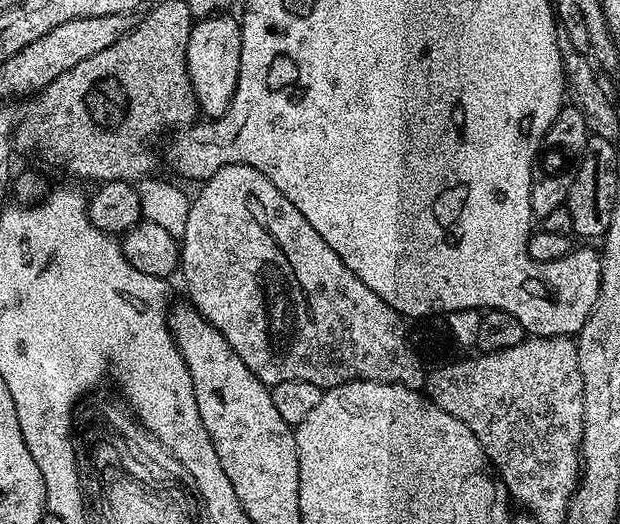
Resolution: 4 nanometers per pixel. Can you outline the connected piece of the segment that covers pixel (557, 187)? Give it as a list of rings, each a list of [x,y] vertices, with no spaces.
[[[565,106],[557,114],[553,126],[543,139],[542,151],[535,158],[535,165],[531,171],[531,185],[529,186],[529,206],[532,217],[542,218],[552,210],[564,207],[567,195],[577,178],[577,170],[585,156],[585,146],[589,139],[589,129],[586,126],[582,110],[572,106]]]

